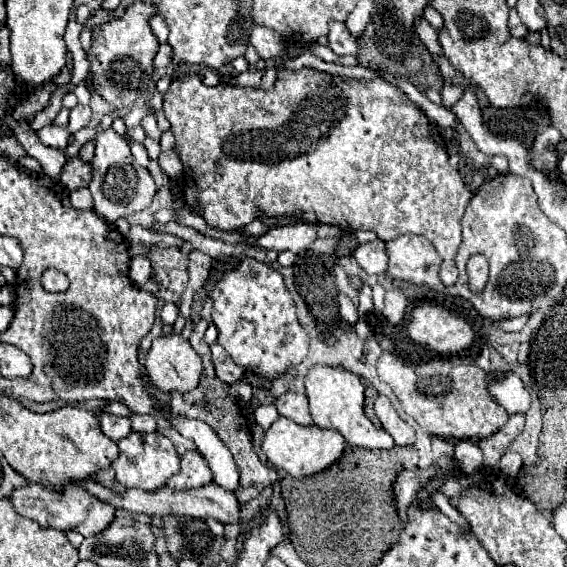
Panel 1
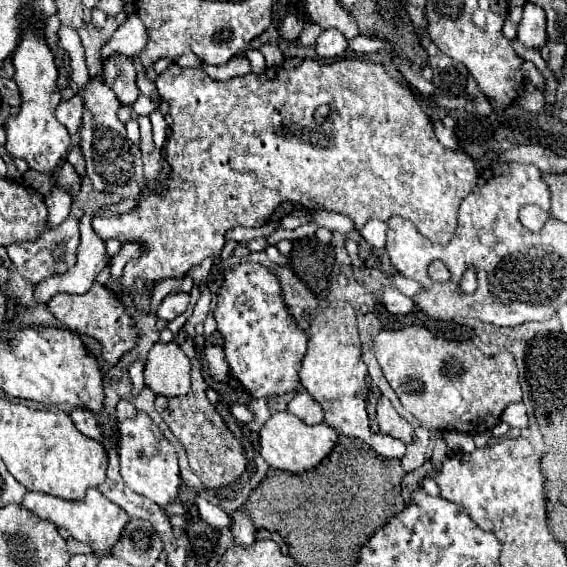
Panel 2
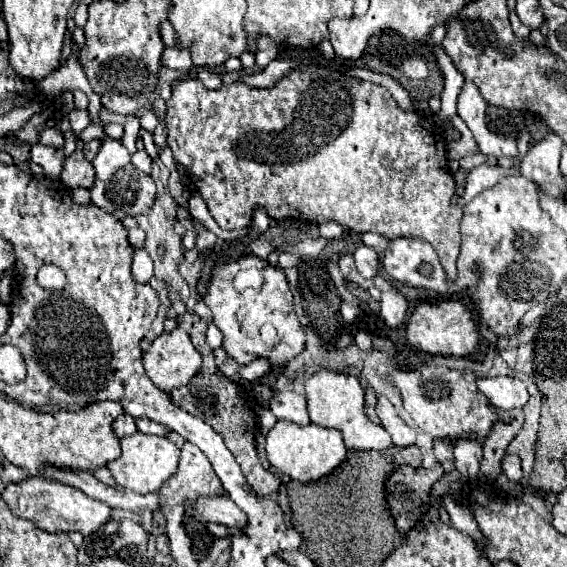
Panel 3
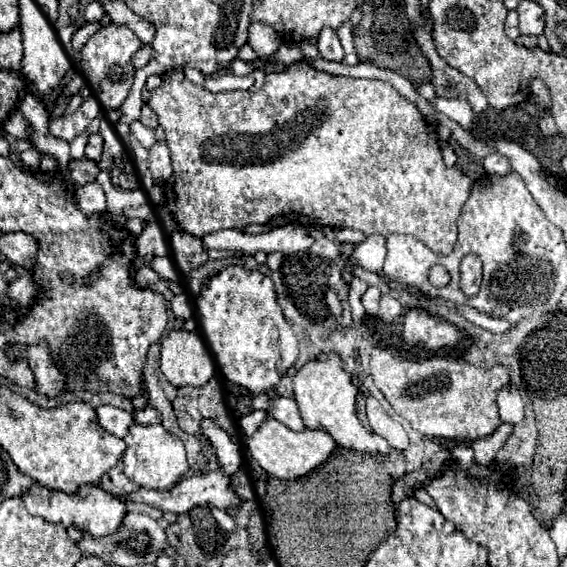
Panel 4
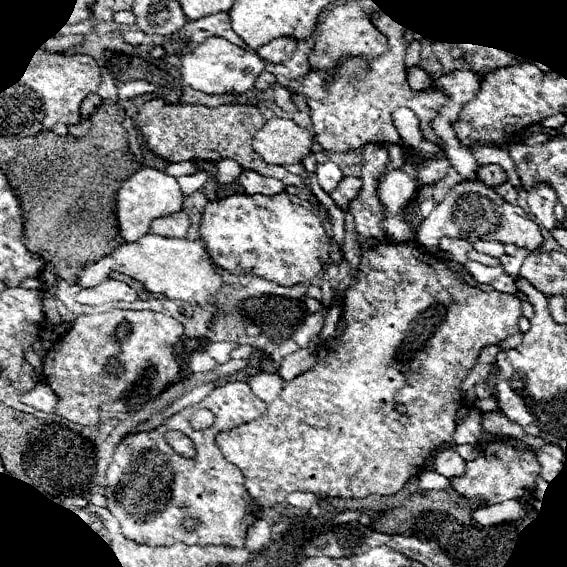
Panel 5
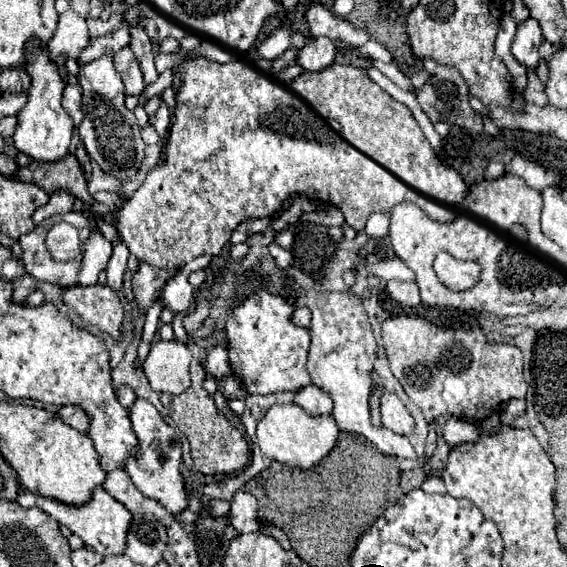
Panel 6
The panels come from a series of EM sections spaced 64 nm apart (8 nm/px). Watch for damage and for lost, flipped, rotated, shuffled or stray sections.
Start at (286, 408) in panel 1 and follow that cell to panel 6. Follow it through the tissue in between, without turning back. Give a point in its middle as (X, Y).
(314, 400)

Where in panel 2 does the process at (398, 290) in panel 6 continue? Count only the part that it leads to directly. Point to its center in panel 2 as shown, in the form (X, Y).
(395, 302)

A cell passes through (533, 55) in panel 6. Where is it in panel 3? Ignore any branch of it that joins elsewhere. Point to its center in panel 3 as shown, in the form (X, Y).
(529, 12)

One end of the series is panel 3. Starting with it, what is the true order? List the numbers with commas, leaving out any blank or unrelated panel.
3, 1, 4, 5, 2, 6

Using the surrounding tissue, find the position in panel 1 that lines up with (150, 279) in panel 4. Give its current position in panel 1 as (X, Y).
(136, 285)

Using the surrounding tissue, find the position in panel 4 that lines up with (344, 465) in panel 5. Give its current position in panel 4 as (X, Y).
(392, 131)

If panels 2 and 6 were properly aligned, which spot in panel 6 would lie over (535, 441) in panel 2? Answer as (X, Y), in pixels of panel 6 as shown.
(539, 434)

